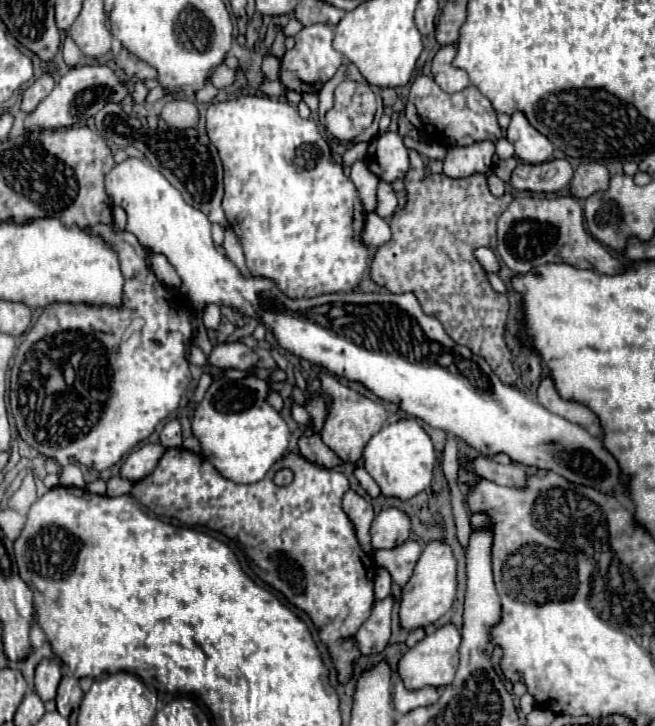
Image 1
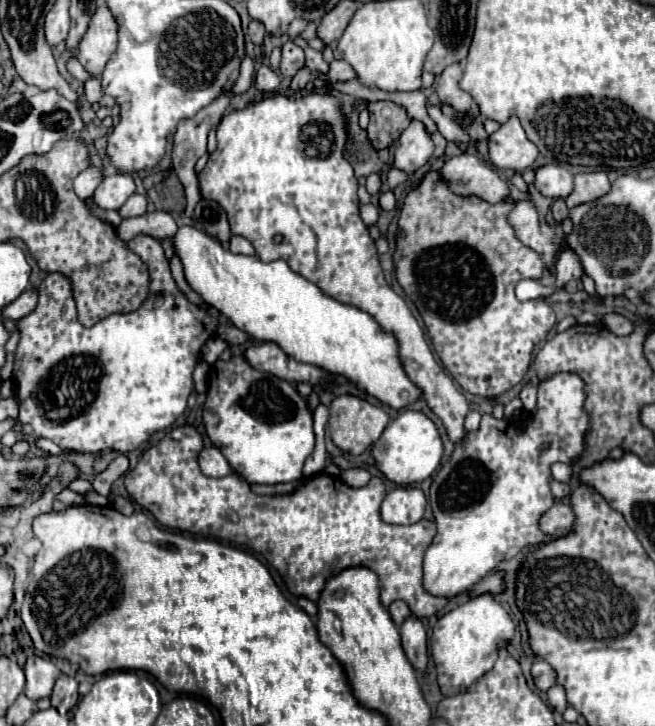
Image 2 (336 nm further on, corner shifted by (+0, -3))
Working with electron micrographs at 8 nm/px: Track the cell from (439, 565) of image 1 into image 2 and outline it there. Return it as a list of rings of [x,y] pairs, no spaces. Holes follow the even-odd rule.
[[[561,372],[539,384],[535,416],[523,420],[495,420],[493,416],[483,416],[481,428],[477,432],[467,432],[463,446],[453,450],[451,460],[433,476],[431,484],[429,502],[433,506],[437,534],[423,560],[423,586],[429,594],[441,598],[463,594],[473,588],[473,584],[479,584],[499,562],[513,558],[525,546],[537,546],[547,540],[537,526],[537,518],[555,502],[547,484],[551,464],[557,460],[571,464],[583,450],[585,432],[589,430],[589,418],[581,408],[583,400],[583,380],[577,374]],[[543,442],[549,442],[551,448],[541,450],[539,446]]]

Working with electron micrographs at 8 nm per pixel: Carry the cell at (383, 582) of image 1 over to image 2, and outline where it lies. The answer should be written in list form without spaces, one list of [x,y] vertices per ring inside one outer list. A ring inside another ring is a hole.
[[[397,600],[397,602],[393,602],[393,604],[389,606],[389,614],[391,614],[391,618],[393,618],[393,622],[395,622],[397,626],[401,626],[407,618],[411,618],[409,606],[407,606],[405,602],[401,602],[401,600]]]

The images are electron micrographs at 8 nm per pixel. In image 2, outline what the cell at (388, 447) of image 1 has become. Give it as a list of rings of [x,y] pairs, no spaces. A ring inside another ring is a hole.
[[[405,410],[399,414],[381,434],[381,438],[373,444],[373,460],[379,472],[395,484],[417,484],[427,480],[439,466],[443,456],[441,436],[435,424],[421,412]]]

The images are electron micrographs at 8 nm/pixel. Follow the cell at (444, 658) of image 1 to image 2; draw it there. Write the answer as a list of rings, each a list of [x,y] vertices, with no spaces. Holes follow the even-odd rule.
[[[491,594],[469,600],[463,606],[441,616],[431,636],[431,656],[437,670],[437,680],[443,696],[455,696],[465,692],[479,676],[493,668],[497,660],[497,648],[505,646],[515,632],[513,620]]]

